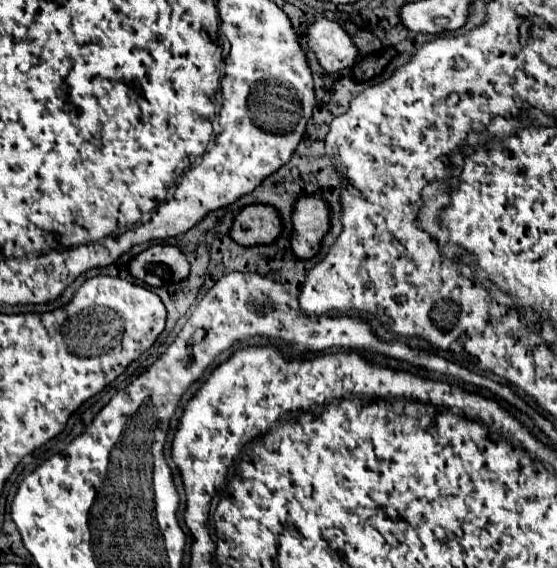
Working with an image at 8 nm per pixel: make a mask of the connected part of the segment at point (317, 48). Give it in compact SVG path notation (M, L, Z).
M317 19L307 29L309 51L315 53L317 61L327 73L349 69L357 63L359 53L351 37L335 21Z

